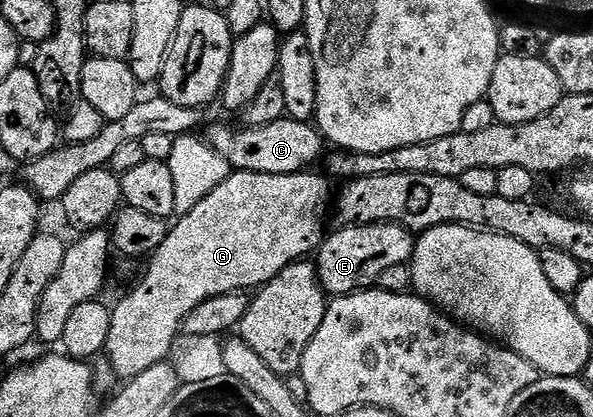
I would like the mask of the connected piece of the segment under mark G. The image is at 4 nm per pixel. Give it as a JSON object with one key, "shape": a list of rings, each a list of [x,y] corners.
{"shape":[[[232,170],[228,179],[221,181],[217,185],[217,189],[213,189],[213,193],[209,193],[209,197],[205,197],[205,201],[201,201],[201,205],[193,205],[193,209],[189,213],[178,216],[174,220],[173,226],[168,230],[165,241],[161,241],[161,249],[157,249],[146,260],[147,268],[143,271],[143,276],[135,283],[135,288],[120,301],[111,307],[111,320],[109,321],[109,341],[105,348],[105,360],[111,366],[113,374],[119,378],[119,381],[126,381],[137,377],[141,373],[145,373],[145,369],[149,369],[153,365],[164,362],[168,358],[167,354],[171,351],[171,346],[175,343],[175,338],[180,338],[181,328],[185,317],[189,317],[192,309],[197,309],[197,305],[201,305],[201,301],[209,301],[209,297],[221,297],[221,293],[233,293],[234,291],[250,292],[252,289],[264,287],[266,283],[271,283],[277,277],[277,273],[281,273],[290,263],[300,262],[310,253],[318,252],[319,244],[325,238],[325,230],[323,231],[323,218],[328,218],[329,204],[333,199],[333,191],[331,195],[332,184],[328,182],[322,174],[311,175],[315,173],[300,173],[298,175],[270,175],[269,173],[249,173],[248,171]]]}

